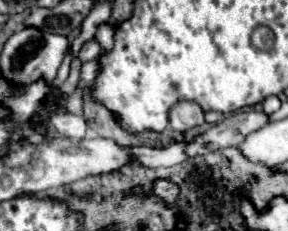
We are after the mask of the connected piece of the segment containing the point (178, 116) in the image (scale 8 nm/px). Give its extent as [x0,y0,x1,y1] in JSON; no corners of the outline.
[170,100,204,132]

